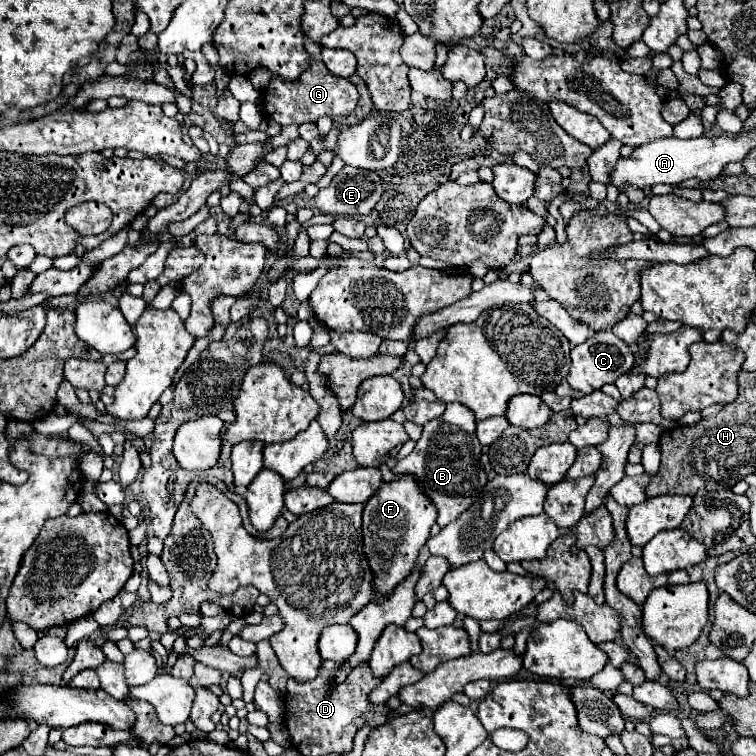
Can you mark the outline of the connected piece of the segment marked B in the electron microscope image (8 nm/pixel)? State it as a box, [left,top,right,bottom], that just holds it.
[393,402,487,528]

